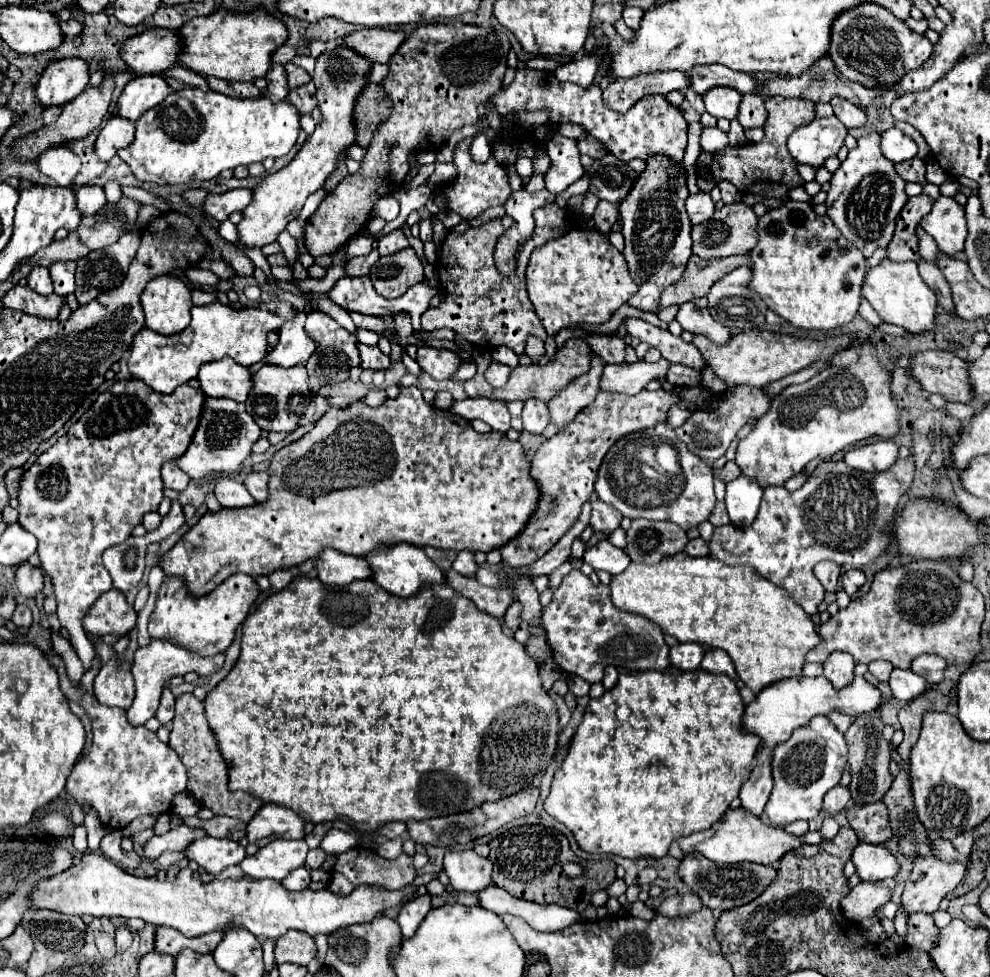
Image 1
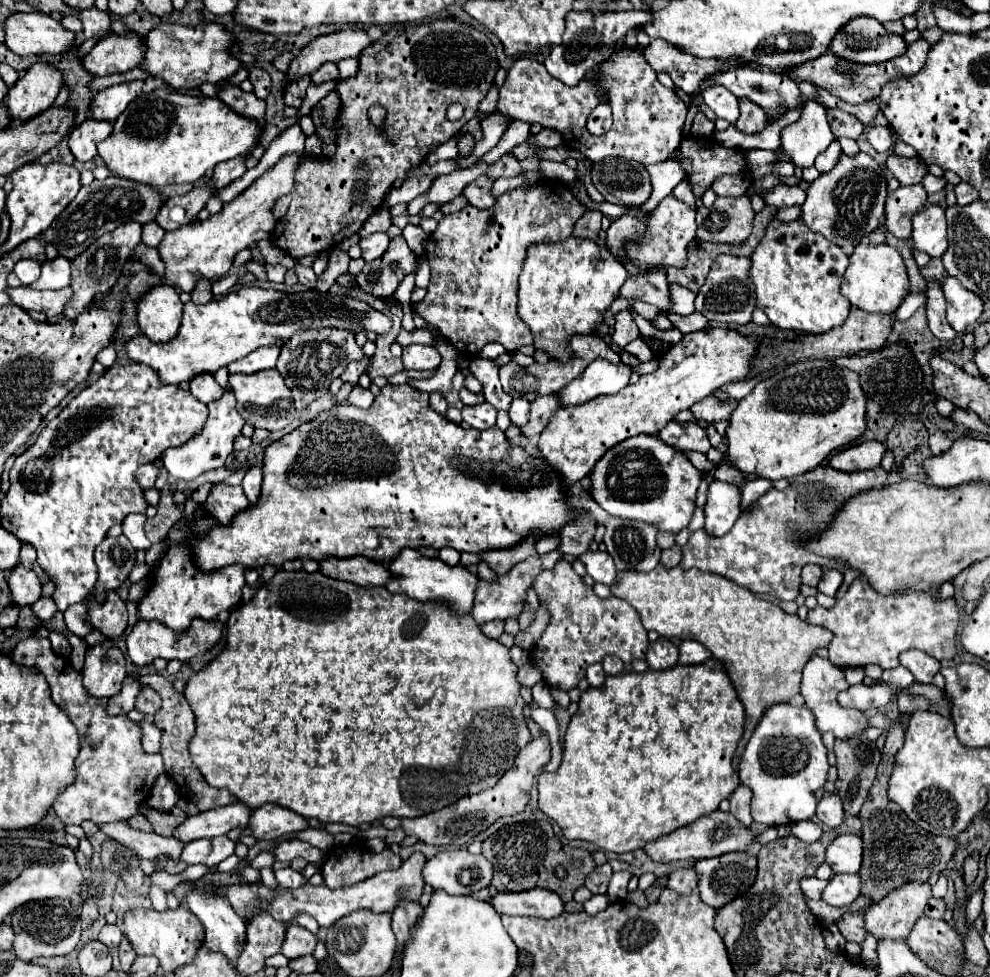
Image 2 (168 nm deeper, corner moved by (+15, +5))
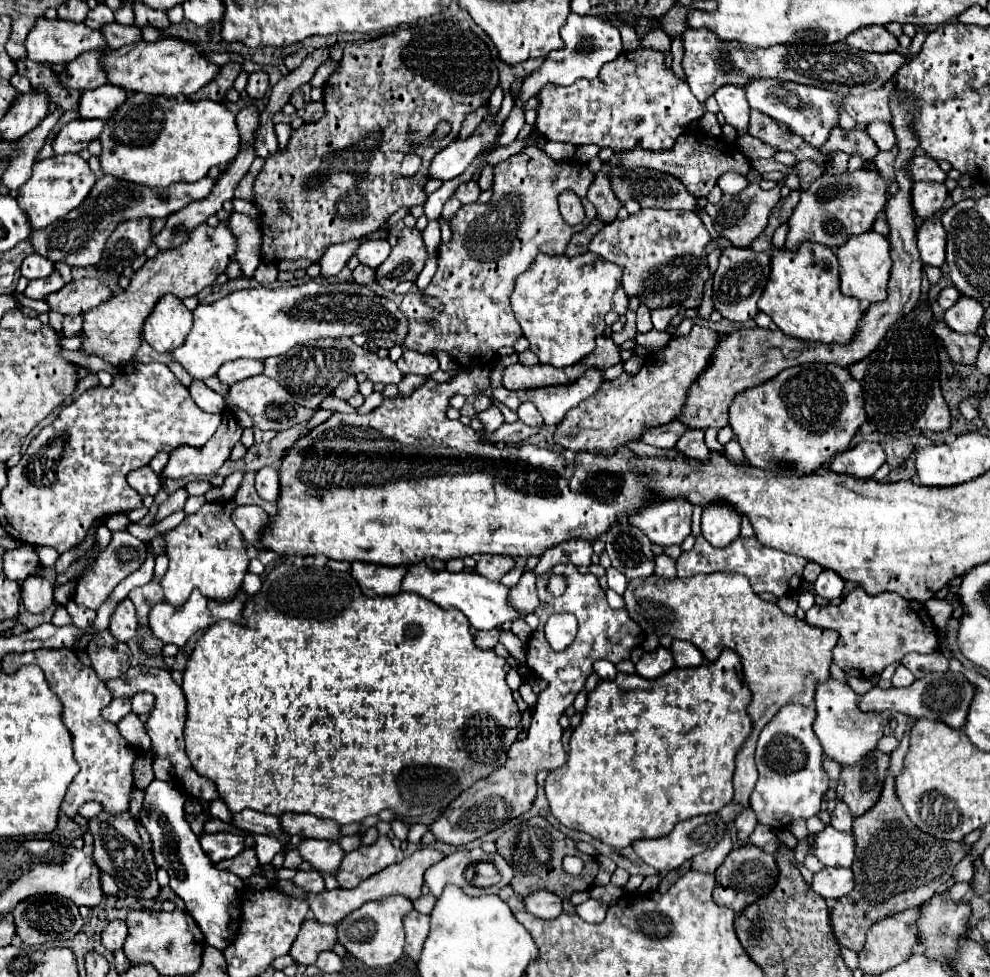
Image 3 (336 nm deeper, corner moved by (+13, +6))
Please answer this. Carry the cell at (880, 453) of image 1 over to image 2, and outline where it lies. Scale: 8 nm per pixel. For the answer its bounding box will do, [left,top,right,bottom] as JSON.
[830,441,886,473]

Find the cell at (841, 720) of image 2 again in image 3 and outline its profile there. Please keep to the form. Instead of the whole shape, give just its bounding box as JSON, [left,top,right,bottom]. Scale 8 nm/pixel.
[814,676,882,764]

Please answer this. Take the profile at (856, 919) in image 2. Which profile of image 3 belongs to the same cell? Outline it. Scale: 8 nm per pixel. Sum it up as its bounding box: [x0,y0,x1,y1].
[830,770,972,952]

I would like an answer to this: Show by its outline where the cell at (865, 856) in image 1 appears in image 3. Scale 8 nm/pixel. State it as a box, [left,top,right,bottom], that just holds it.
[814,824,856,866]

